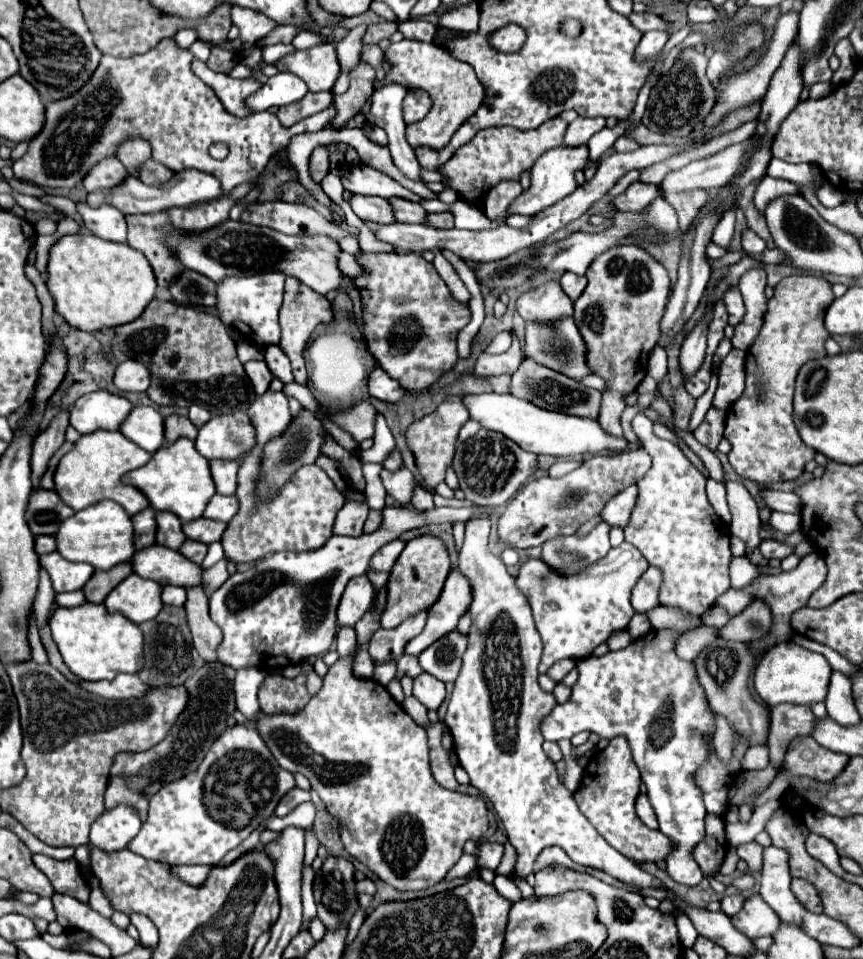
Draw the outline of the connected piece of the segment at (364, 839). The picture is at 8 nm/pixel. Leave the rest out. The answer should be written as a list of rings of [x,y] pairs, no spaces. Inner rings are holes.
[[[359,648],[329,668],[323,688],[303,710],[295,714],[259,712],[255,716],[255,728],[281,768],[293,774],[301,772],[311,782],[311,788],[319,794],[329,814],[339,822],[341,840],[351,856],[399,892],[425,890],[439,884],[457,864],[467,840],[479,840],[487,832],[487,804],[481,796],[447,790],[435,782],[429,768],[425,730],[381,684],[353,676],[357,652]]]

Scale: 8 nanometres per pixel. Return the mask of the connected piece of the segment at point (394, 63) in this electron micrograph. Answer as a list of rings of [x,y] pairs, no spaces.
[[[401,40],[397,44],[391,44],[389,50],[385,50],[385,56],[391,62],[391,72],[385,76],[383,82],[375,82],[375,88],[397,82],[405,88],[423,88],[433,98],[433,108],[429,110],[427,118],[407,126],[409,144],[443,148],[451,140],[453,132],[467,120],[467,116],[471,116],[479,108],[485,98],[485,90],[475,76],[475,70],[465,62],[457,62],[447,50],[433,42],[425,44],[417,40]]]

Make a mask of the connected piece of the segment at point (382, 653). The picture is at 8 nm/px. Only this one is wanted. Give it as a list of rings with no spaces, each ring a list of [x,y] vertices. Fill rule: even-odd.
[[[419,612],[419,616],[411,616],[411,620],[405,620],[399,628],[393,630],[379,628],[369,642],[369,656],[373,664],[383,664],[403,656],[405,644],[417,634],[421,634],[425,620],[427,620],[427,612]]]

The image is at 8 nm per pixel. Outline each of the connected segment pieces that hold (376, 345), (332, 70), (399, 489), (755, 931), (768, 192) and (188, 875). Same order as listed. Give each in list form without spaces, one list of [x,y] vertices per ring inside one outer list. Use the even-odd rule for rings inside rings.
[[[363,252],[357,258],[357,264],[363,268],[363,274],[353,278],[353,286],[359,290],[363,304],[363,332],[367,338],[369,352],[377,358],[379,366],[393,376],[403,390],[423,392],[431,388],[439,376],[451,372],[457,366],[457,334],[471,320],[471,312],[465,304],[457,302],[447,284],[441,280],[431,262],[415,252]]]
[[[321,44],[319,48],[297,50],[285,56],[277,68],[281,72],[297,74],[311,92],[331,90],[341,68],[337,62],[335,48],[331,44]]]
[[[401,466],[401,470],[397,472],[389,472],[389,470],[381,470],[381,482],[387,488],[387,494],[395,496],[395,500],[399,504],[409,504],[411,500],[411,488],[415,488],[415,476],[411,474],[411,470],[407,466]]]
[[[759,894],[747,898],[741,912],[735,914],[731,920],[735,928],[739,928],[739,932],[743,932],[749,938],[771,936],[781,924],[775,910]]]
[[[766,175],[759,182],[757,190],[753,192],[753,202],[755,202],[757,210],[763,212],[763,208],[767,206],[767,200],[771,200],[771,196],[781,196],[783,192],[801,192],[801,190],[787,180],[779,180],[779,178],[771,178]]]
[[[205,864],[205,866],[173,866],[171,870],[173,870],[173,874],[175,874],[177,878],[181,878],[183,882],[187,880],[189,884],[201,884],[201,882],[207,878],[211,866],[209,866],[209,864]]]

